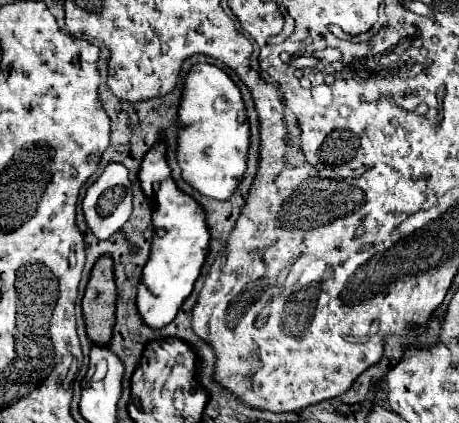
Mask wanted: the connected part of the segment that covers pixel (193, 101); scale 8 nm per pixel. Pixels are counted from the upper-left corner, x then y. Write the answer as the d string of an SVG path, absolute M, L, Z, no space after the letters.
M196 63L182 87L182 99L178 103L178 139L176 139L176 159L182 169L182 179L188 181L198 193L210 197L210 199L228 199L238 183L240 177L246 171L246 151L248 151L248 141L250 141L250 131L248 131L248 121L240 89L234 85L234 81L224 73L220 67L210 65L210 63Z

